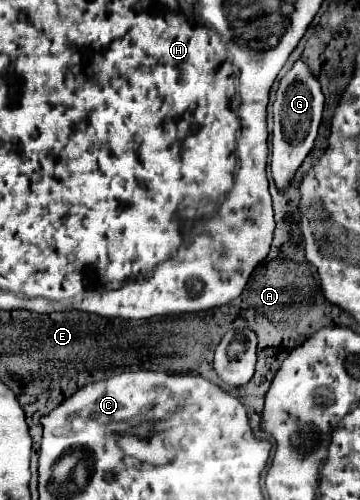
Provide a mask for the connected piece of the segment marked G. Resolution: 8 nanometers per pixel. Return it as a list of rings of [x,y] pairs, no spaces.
[[[299,59],[293,69],[281,79],[275,103],[273,103],[273,151],[271,151],[271,173],[277,189],[283,193],[289,185],[303,159],[313,147],[317,129],[323,115],[323,93],[319,81],[309,73],[307,65]]]

